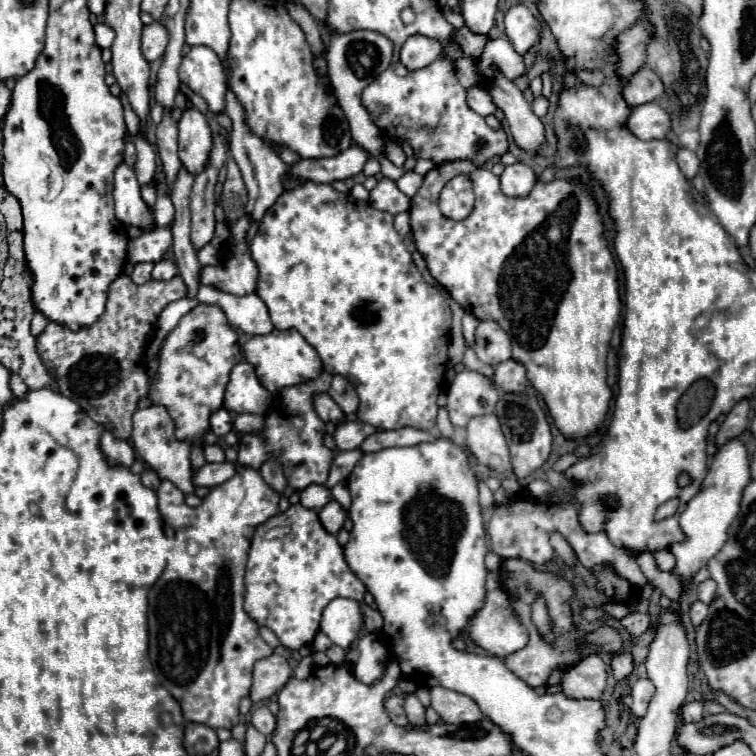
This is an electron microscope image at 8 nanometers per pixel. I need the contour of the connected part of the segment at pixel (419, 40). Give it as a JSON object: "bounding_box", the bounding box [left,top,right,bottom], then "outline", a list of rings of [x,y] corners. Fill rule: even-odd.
{"bounding_box":[400,36,444,70],"outline":[[[412,36],[406,40],[400,52],[400,62],[408,70],[420,70],[438,60],[444,54],[444,44],[428,36]]]}

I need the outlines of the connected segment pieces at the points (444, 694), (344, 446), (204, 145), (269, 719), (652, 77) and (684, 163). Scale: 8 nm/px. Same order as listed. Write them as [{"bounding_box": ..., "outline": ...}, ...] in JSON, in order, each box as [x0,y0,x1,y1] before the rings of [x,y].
[{"bounding_box":[430,686,484,724],"outline":[[[434,686],[430,694],[432,694],[432,708],[446,724],[478,722],[484,716],[476,706],[476,702],[464,694],[458,694],[442,686]]]},{"bounding_box":[334,422,376,450],"outline":[[[342,422],[334,430],[334,442],[338,450],[354,450],[360,446],[360,442],[368,436],[374,434],[376,428],[368,424],[358,424],[358,422]]]},{"bounding_box":[178,108,212,174],"outline":[[[186,108],[178,122],[178,154],[188,172],[198,174],[204,170],[208,152],[212,148],[212,130],[206,116],[198,108]]]},{"bounding_box":[252,706,276,736],"outline":[[[260,706],[252,712],[252,726],[256,730],[260,730],[262,734],[266,734],[266,736],[276,728],[276,718],[268,710],[268,706]]]},{"bounding_box":[622,66,664,108],"outline":[[[646,66],[640,68],[638,72],[634,72],[622,84],[622,96],[632,108],[656,100],[662,94],[662,90],[664,90],[664,86],[662,86],[660,78]]]},{"bounding_box":[676,148,700,180],"outline":[[[680,148],[678,154],[676,154],[676,160],[678,160],[678,166],[680,166],[682,174],[684,174],[688,180],[696,176],[700,162],[698,162],[698,158],[696,158],[696,154],[694,154],[692,150],[688,150],[688,148]]]}]

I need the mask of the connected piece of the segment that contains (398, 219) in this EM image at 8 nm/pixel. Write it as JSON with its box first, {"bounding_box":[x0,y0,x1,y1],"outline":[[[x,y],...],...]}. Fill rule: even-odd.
{"bounding_box":[394,212,411,237],"outline":[[[402,212],[394,216],[396,231],[405,237],[411,231],[409,212]]]}

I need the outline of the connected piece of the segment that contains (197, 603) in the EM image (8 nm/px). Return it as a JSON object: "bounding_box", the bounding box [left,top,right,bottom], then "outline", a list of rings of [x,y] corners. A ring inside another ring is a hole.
{"bounding_box":[148,466,280,728],"outline":[[[238,466],[236,474],[226,480],[224,484],[216,486],[204,500],[198,508],[190,508],[186,502],[184,502],[184,494],[170,482],[170,480],[162,480],[160,488],[158,488],[158,506],[160,506],[160,514],[164,518],[164,522],[172,528],[172,534],[174,538],[174,544],[171,553],[171,557],[168,559],[168,564],[162,572],[162,576],[158,578],[158,582],[152,586],[150,590],[150,596],[148,596],[148,602],[150,602],[150,608],[148,608],[148,626],[150,626],[150,660],[154,664],[154,672],[160,680],[160,684],[180,702],[182,706],[182,712],[184,712],[184,720],[186,722],[200,722],[200,724],[206,724],[206,726],[212,726],[212,728],[234,728],[238,722],[240,722],[240,712],[238,712],[238,704],[244,696],[250,694],[250,688],[252,688],[252,668],[254,668],[254,662],[260,660],[260,658],[266,658],[268,654],[272,654],[274,650],[262,640],[260,632],[258,632],[258,622],[252,620],[244,608],[242,608],[242,602],[244,602],[244,568],[246,568],[246,560],[248,560],[248,550],[250,550],[250,542],[252,542],[252,536],[256,532],[256,528],[260,524],[264,524],[266,520],[274,518],[278,514],[278,502],[280,502],[280,494],[276,490],[272,490],[262,474],[252,468],[252,466]]]}

